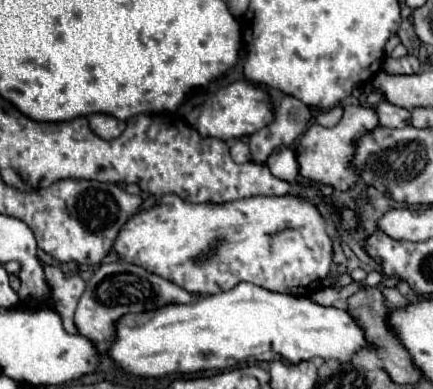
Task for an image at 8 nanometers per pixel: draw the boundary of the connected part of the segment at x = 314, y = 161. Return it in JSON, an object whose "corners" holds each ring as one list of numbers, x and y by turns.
{"corners":[[346,105,340,123,330,129,322,125,310,125,310,129,300,139,300,147,296,149,296,159,300,163,300,175,312,183,316,181,316,183,324,183,330,187,348,189,358,177,358,171,352,165,350,143,358,141,362,135,370,133,374,127,378,127,376,111,372,107,362,107,362,105]]}

